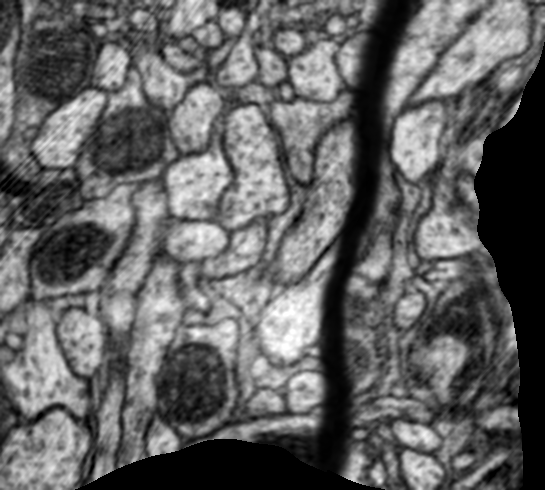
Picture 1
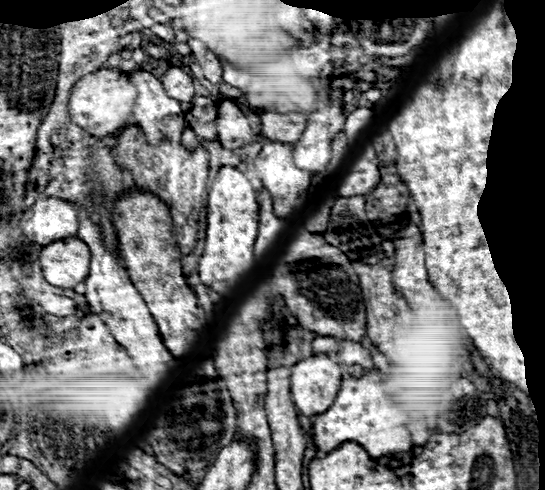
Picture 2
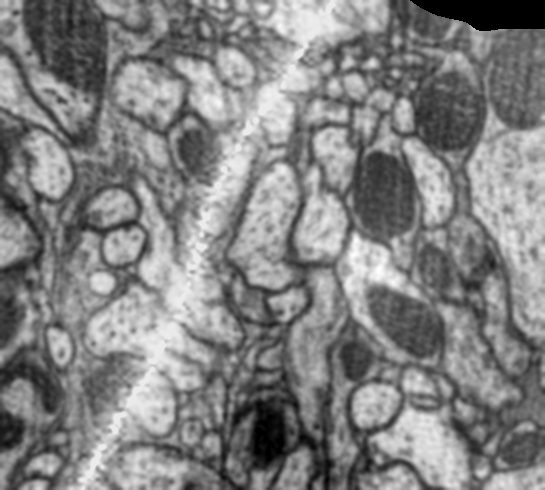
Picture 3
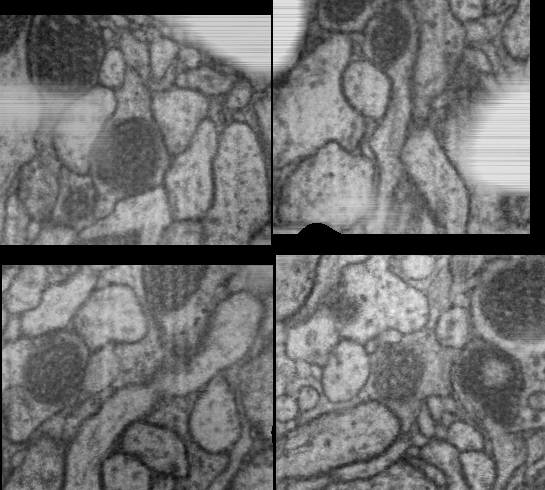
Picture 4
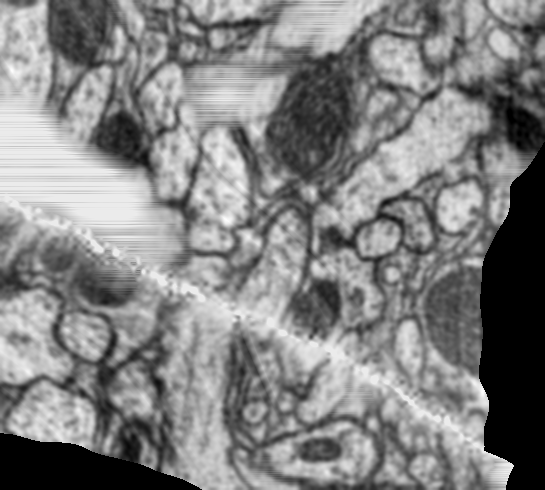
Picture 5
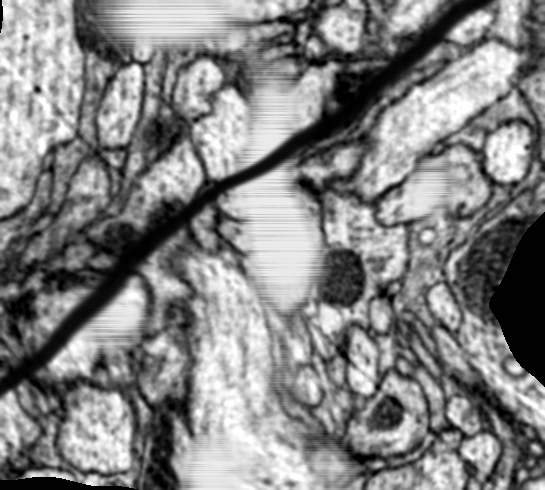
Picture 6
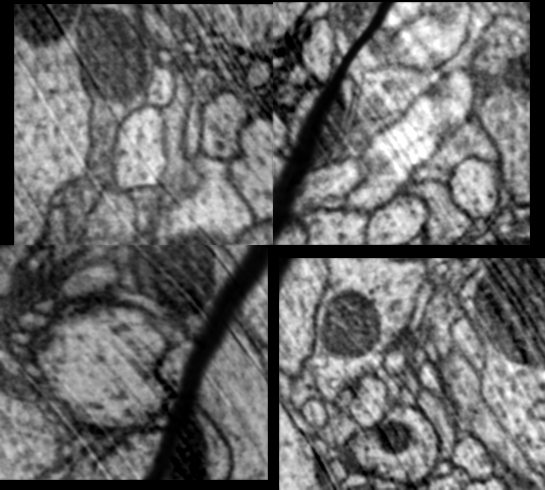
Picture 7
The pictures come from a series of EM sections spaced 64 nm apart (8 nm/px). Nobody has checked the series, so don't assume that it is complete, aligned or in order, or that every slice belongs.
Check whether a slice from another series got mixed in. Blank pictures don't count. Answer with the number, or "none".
none

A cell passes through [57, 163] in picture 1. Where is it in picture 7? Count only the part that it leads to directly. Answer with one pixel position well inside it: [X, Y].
[140, 163]

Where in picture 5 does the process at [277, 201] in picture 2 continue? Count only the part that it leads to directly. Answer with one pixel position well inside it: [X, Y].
[159, 100]

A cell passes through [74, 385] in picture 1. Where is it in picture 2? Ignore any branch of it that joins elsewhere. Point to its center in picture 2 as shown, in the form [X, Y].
[365, 414]

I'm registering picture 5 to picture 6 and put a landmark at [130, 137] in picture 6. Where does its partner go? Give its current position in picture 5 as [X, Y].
[91, 142]

